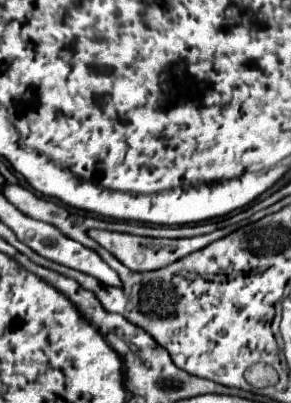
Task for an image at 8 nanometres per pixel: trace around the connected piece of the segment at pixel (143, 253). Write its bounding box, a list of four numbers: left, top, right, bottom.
[88,228,228,270]

